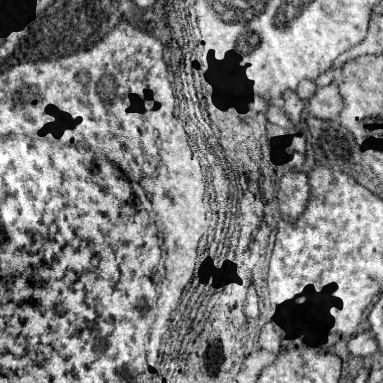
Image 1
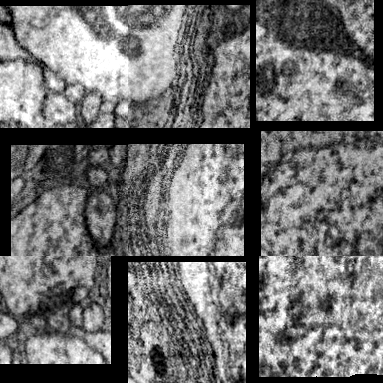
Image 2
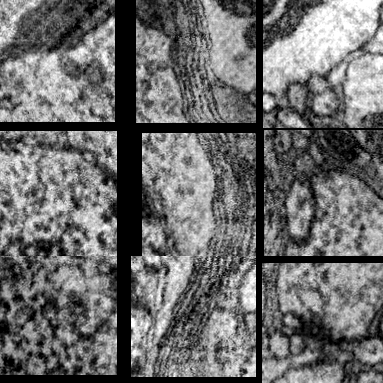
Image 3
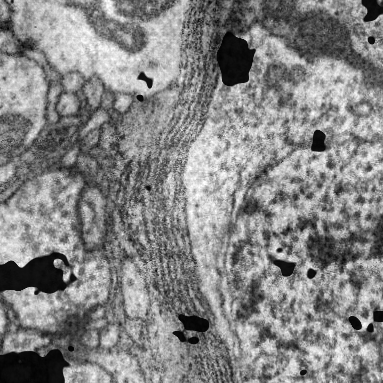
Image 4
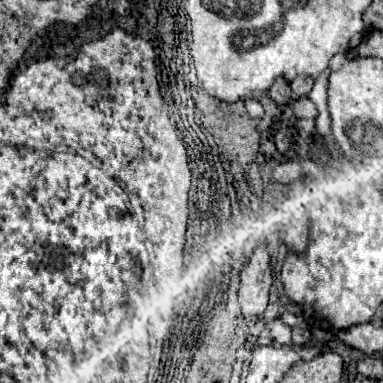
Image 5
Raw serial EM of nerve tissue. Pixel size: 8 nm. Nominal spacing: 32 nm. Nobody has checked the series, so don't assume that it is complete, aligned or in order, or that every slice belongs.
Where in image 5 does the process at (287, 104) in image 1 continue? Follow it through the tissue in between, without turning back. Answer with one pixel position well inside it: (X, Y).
(282, 93)

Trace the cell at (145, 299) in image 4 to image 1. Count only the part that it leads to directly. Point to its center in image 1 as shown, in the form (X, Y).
(252, 306)

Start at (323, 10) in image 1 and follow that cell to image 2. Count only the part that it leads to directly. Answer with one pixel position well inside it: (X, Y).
(117, 27)

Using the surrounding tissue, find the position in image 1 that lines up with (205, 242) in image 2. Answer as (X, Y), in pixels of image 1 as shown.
(165, 226)

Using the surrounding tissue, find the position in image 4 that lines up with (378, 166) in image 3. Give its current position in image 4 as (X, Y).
(12, 164)

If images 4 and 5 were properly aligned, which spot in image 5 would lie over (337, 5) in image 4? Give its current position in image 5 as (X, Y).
(37, 10)

